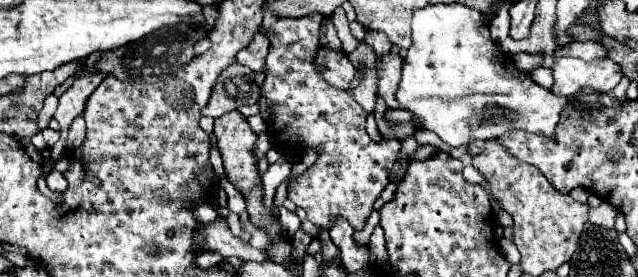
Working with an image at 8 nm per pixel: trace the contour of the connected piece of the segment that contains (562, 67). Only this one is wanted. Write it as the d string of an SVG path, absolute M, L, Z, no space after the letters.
M560 57L552 65L552 77L554 77L552 91L556 95L572 97L582 89L610 93L620 83L622 71L608 57L590 63L582 59Z

